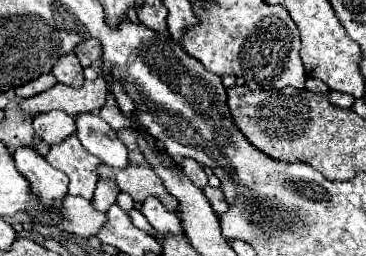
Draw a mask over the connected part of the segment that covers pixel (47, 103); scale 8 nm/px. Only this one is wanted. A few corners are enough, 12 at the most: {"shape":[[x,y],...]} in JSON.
{"shape":[[103,75],[81,89],[57,83],[23,99],[21,111],[61,109],[75,117],[101,109],[107,99]]}

